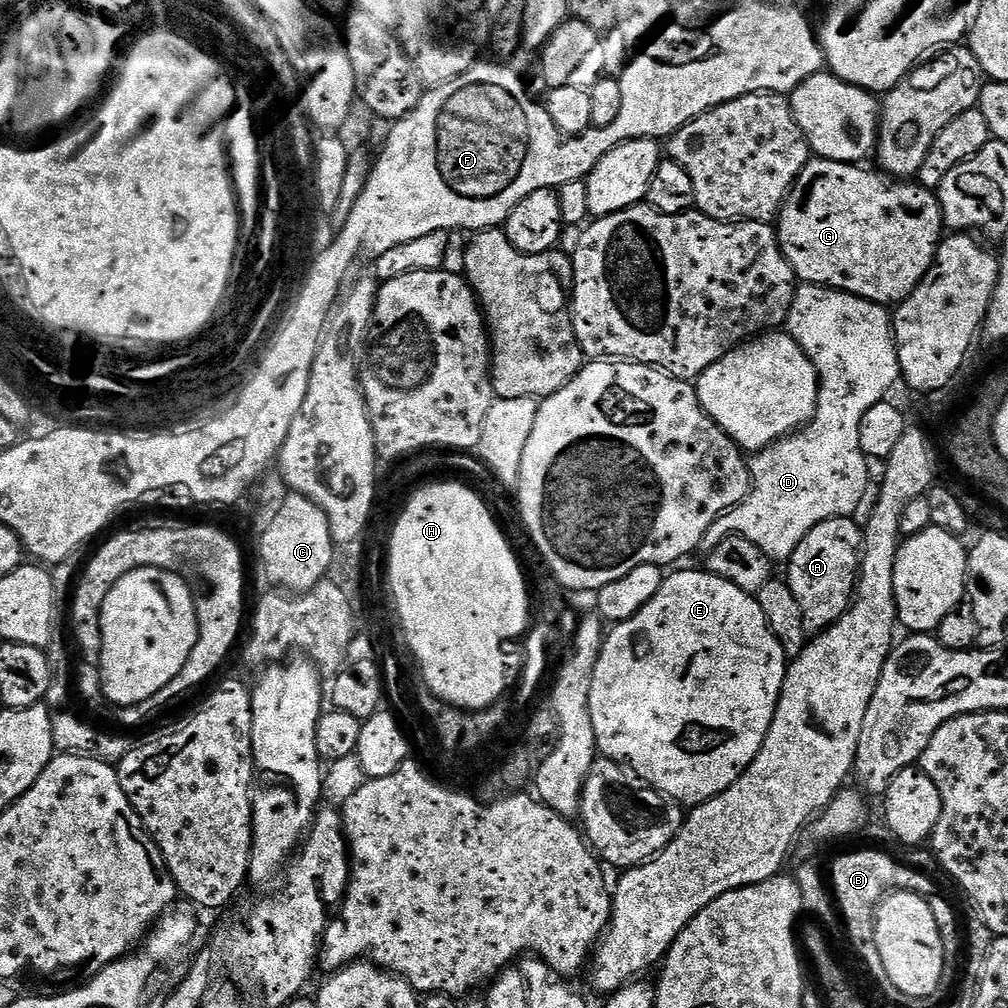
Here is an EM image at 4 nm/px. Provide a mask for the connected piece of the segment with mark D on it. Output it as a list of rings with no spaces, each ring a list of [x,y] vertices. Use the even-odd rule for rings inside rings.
[[[801,283],[797,287],[796,292],[792,295],[792,305],[788,310],[788,319],[786,321],[786,331],[792,336],[794,342],[808,356],[813,367],[816,368],[816,379],[820,383],[820,392],[816,395],[816,409],[812,413],[810,419],[799,430],[784,436],[780,440],[768,445],[767,448],[760,449],[751,457],[748,464],[748,474],[750,477],[750,487],[747,496],[736,505],[735,508],[728,509],[723,516],[719,516],[712,525],[710,530],[703,538],[705,545],[711,546],[727,538],[727,536],[741,536],[746,542],[754,542],[754,546],[758,546],[758,550],[762,550],[768,559],[773,562],[786,562],[794,554],[794,550],[798,546],[798,542],[802,542],[802,538],[806,534],[810,534],[810,530],[814,530],[814,526],[818,526],[827,520],[839,520],[848,518],[853,515],[860,501],[860,495],[865,492],[866,484],[864,484],[864,471],[867,470],[869,461],[863,452],[860,451],[860,423],[866,414],[866,410],[870,410],[875,404],[881,403],[885,399],[884,396],[892,388],[895,380],[901,379],[900,363],[898,362],[898,354],[896,353],[896,341],[892,335],[892,318],[889,309],[882,304],[875,304],[866,298],[858,298],[849,292],[839,292],[837,288],[825,288],[818,284]]]

